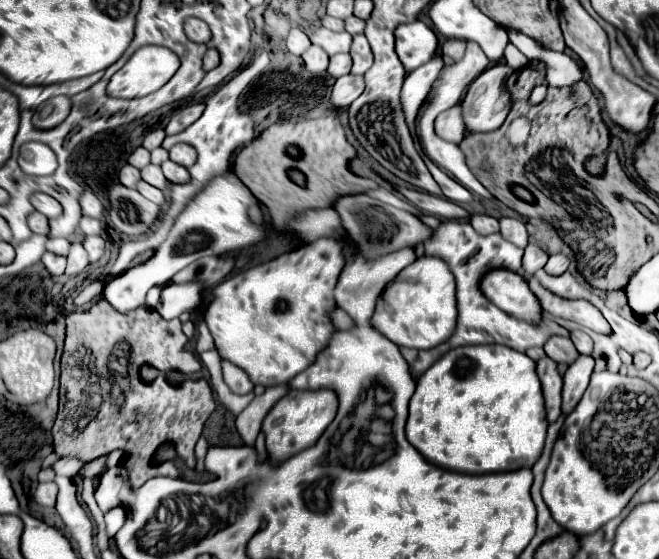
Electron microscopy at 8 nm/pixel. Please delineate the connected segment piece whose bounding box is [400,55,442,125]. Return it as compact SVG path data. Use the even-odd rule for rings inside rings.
M436 55L426 65L418 67L416 71L412 71L404 79L400 101L402 101L402 109L404 109L408 125L414 125L418 109L424 105L424 101L426 101L426 97L430 93L430 87L434 83L434 79L438 77L440 69L442 69L442 57Z

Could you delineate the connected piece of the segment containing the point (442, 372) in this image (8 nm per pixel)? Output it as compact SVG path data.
M470 345L452 349L418 379L406 437L426 461L480 475L532 467L542 455L546 429L536 363L504 345Z

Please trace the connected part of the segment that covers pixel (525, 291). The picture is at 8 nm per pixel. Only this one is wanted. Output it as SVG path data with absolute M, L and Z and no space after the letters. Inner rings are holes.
M492 269L482 277L480 289L502 311L522 321L540 321L540 303L518 273L508 269Z

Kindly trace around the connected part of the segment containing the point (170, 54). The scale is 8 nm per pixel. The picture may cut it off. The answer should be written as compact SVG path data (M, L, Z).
M160 45L140 47L128 63L112 75L106 93L120 99L150 95L168 83L178 67L178 55L172 49Z

